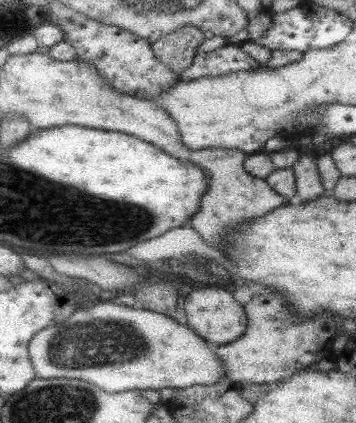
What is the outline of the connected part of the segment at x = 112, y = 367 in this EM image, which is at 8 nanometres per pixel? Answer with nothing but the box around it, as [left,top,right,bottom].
[28,301,226,393]

